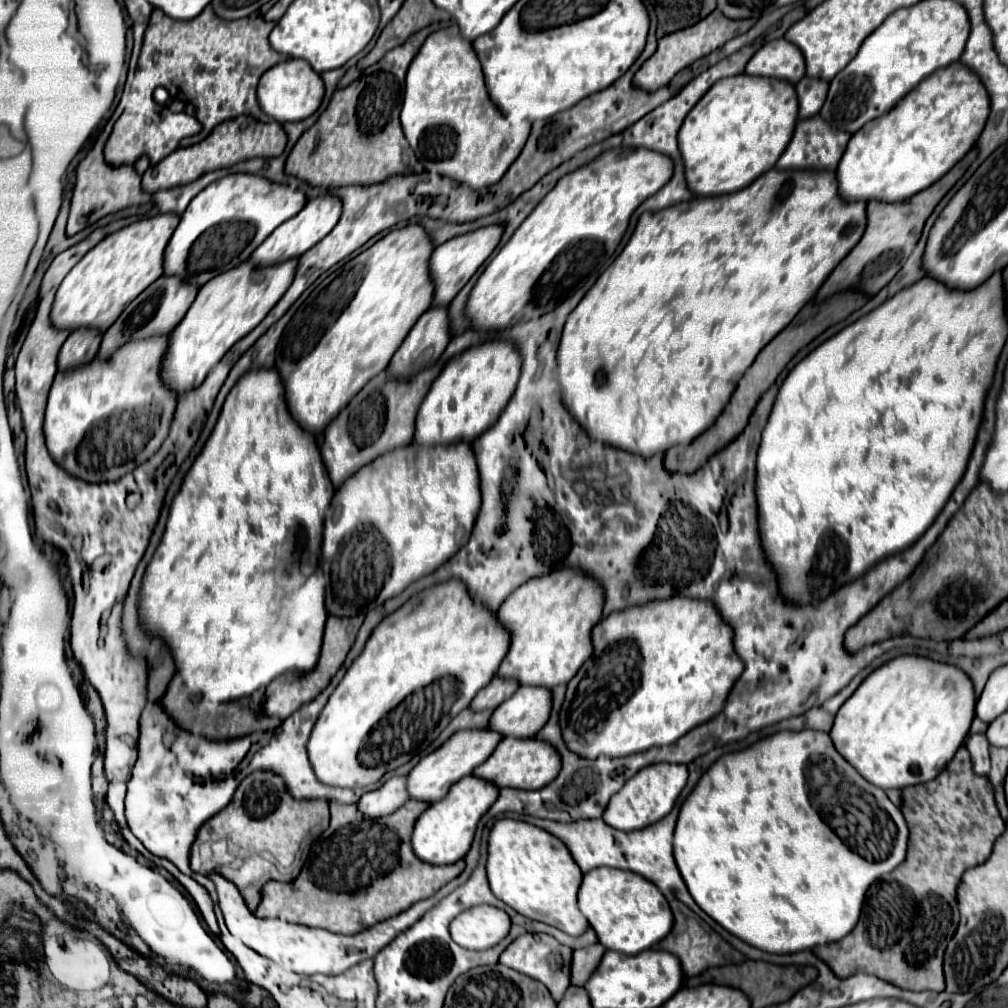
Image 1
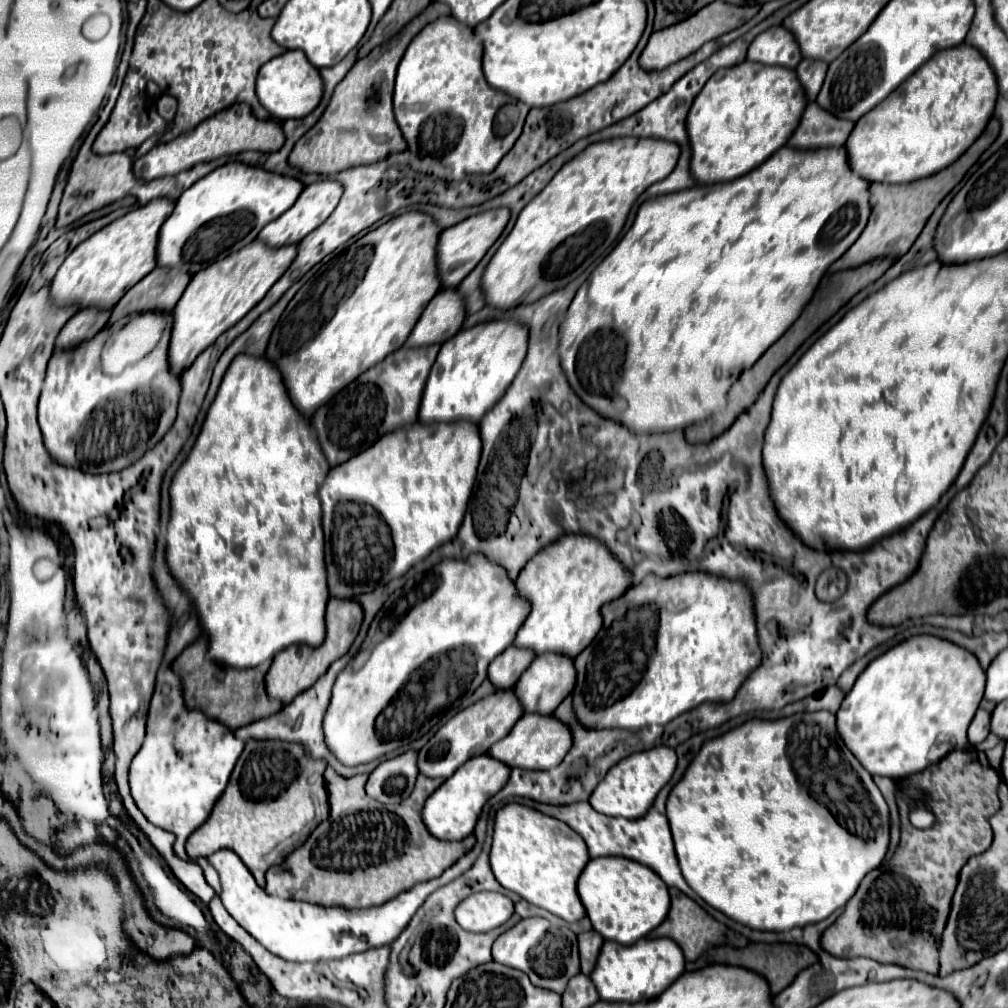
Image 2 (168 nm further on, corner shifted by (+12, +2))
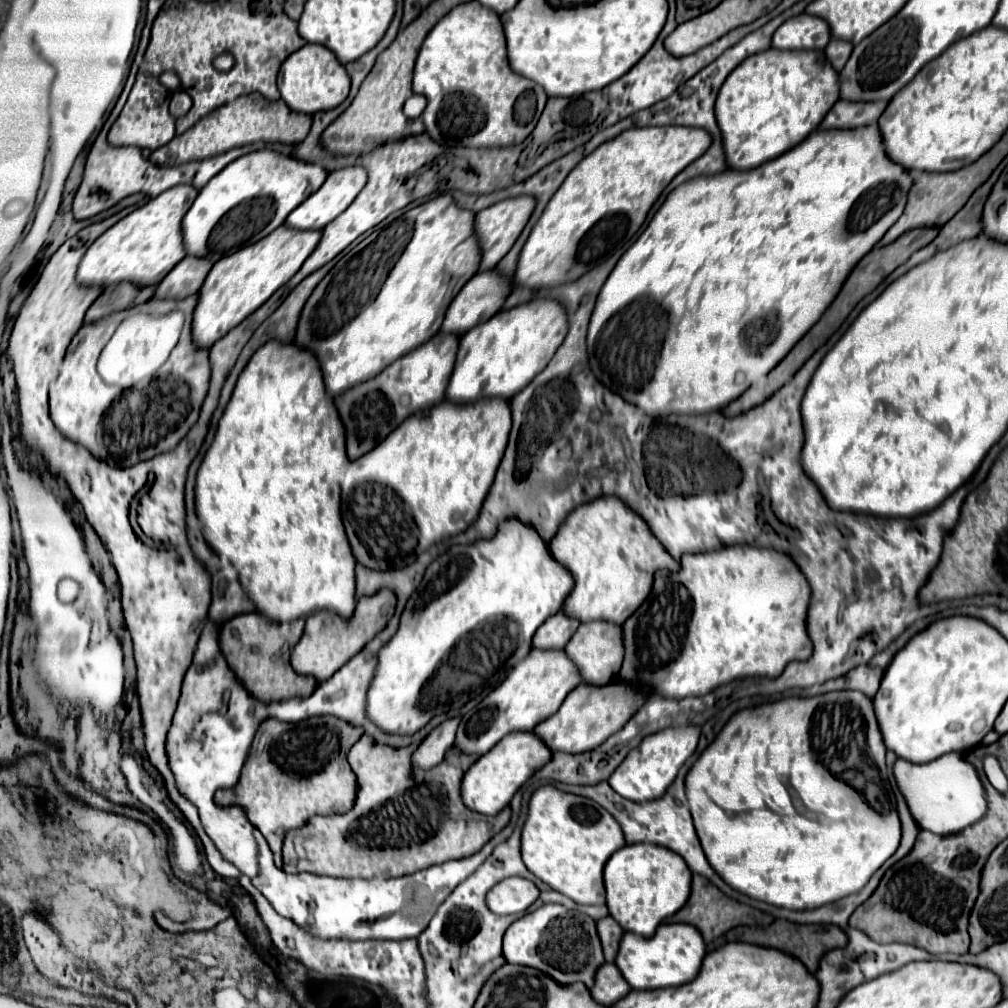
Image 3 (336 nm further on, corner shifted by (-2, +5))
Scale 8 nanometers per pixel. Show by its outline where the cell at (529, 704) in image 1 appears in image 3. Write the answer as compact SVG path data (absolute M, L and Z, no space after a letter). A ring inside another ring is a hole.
M594 621L594 625L580 625L574 637L568 641L566 651L578 663L584 683L604 685L612 681L622 667L622 625L610 625L608 621Z

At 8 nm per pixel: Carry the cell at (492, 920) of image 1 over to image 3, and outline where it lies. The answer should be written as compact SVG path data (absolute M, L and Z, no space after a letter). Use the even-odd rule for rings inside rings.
M510 877L510 879L502 879L502 883L494 885L488 891L488 907L498 913L498 915L510 915L510 913L522 913L526 911L536 899L538 899L540 891L538 887L528 881L528 879L520 879L520 877Z

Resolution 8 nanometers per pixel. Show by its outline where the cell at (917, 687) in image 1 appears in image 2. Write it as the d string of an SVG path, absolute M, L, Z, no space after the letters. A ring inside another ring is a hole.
M914 636L872 660L856 678L852 690L842 702L842 708L836 712L836 730L856 760L860 760L872 776L898 780L936 764L936 760L956 748L968 746L966 730L982 694L984 670L974 654L934 636Z

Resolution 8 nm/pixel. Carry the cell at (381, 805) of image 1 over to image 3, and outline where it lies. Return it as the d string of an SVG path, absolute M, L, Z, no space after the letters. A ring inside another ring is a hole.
M460 717L448 719L444 723L440 723L426 739L424 743L418 747L418 751L414 753L414 765L420 769L430 769L434 765L438 765L444 759L444 753L448 747L452 747L454 743L454 733L460 725Z

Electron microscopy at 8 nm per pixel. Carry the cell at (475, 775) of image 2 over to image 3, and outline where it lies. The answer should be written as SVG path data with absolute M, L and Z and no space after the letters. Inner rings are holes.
M530 731L510 733L510 737L504 737L502 741L498 741L494 749L484 753L466 771L464 781L462 781L462 799L466 807L480 811L484 815L500 813L510 803L514 793L522 787L522 783L526 783L542 765L546 765L550 757L552 753L546 751L542 741L538 741L538 737L534 737Z

